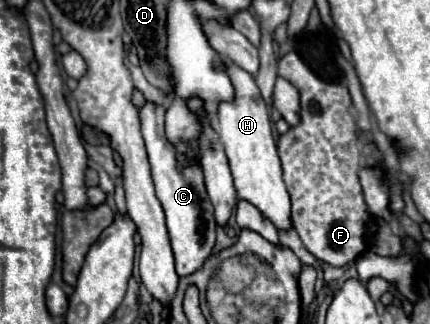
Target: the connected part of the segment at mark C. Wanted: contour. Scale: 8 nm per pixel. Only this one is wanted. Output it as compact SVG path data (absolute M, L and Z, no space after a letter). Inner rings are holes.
M147 102L139 116L141 116L141 132L143 132L145 148L149 154L151 176L155 182L155 194L165 210L165 220L167 220L169 236L171 236L177 274L189 276L203 268L205 260L213 254L213 246L215 246L215 218L213 218L211 200L205 192L203 172L199 164L193 160L193 152L189 152L191 156L189 166L181 166L177 162L175 148L165 138L165 106L155 106Z

